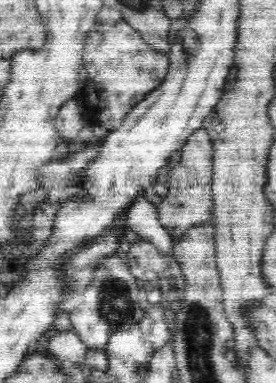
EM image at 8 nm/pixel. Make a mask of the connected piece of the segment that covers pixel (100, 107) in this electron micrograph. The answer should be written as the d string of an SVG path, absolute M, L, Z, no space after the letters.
M96 21L87 32L83 49L83 67L88 72L90 85L83 96L92 113L92 121L108 130L116 129L126 118L128 111L146 98L148 93L157 89L167 73L169 59L150 47L141 39L139 33L124 21L102 23Z

